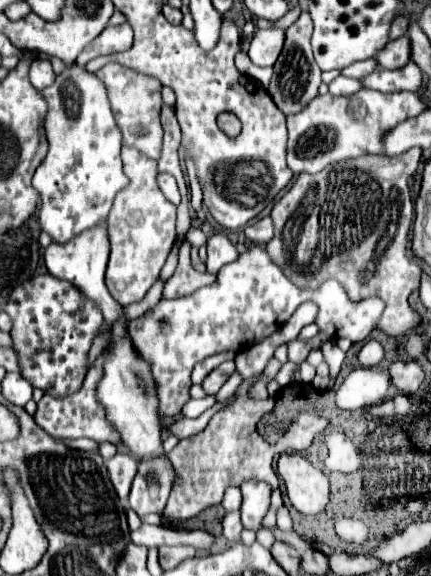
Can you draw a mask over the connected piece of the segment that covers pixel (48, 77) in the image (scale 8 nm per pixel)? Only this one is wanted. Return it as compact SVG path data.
M36 58L32 62L28 76L30 76L30 82L32 82L32 86L36 90L42 90L42 88L50 86L54 82L54 78L56 78L56 74L52 70L52 64L48 60L40 60L40 58Z

